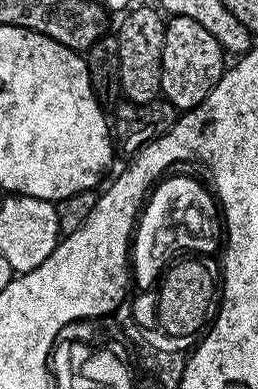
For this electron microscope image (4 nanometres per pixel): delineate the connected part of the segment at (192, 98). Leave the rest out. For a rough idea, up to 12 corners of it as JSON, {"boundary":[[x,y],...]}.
{"boundary":[[189,16],[166,19],[158,89],[186,112],[221,80],[223,46]]}

